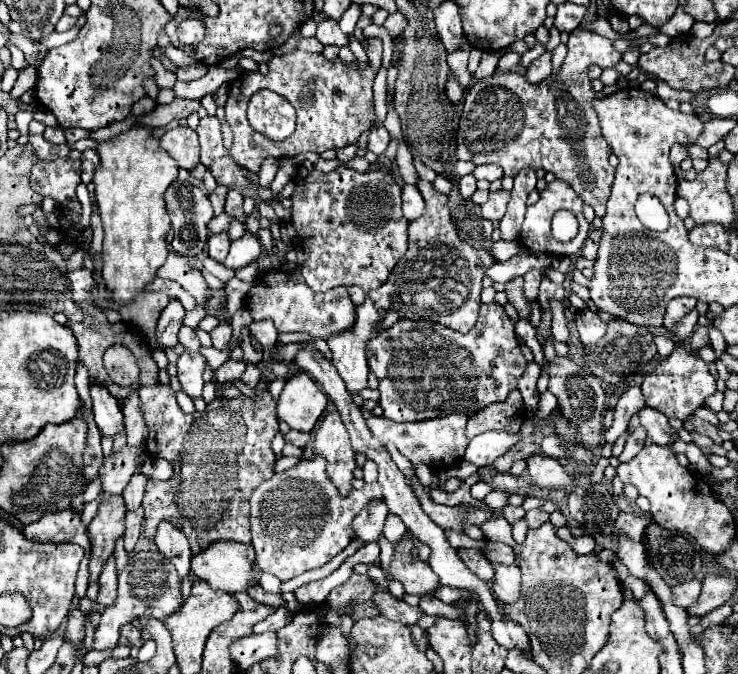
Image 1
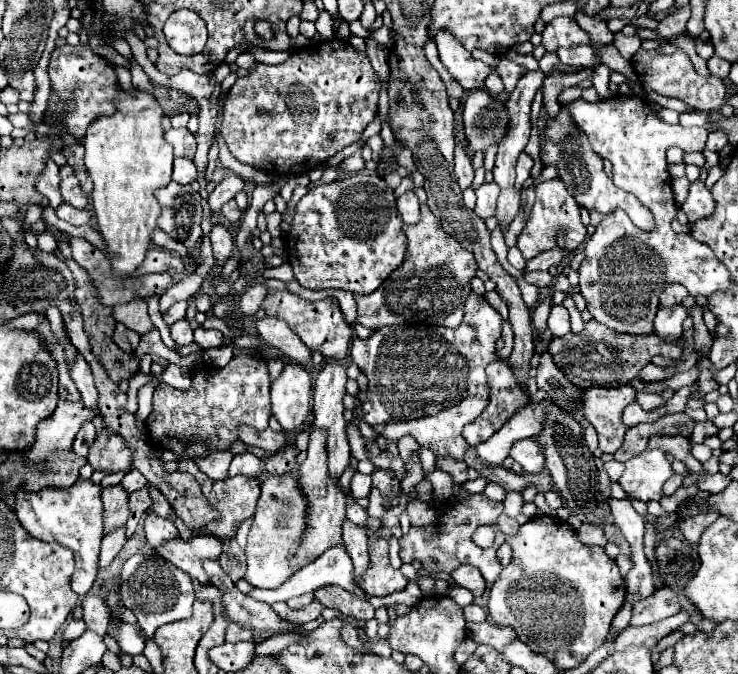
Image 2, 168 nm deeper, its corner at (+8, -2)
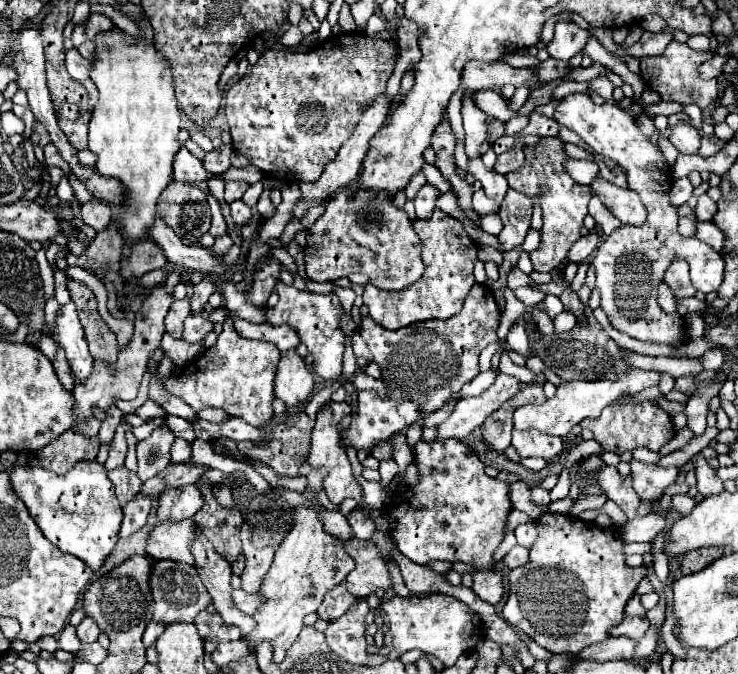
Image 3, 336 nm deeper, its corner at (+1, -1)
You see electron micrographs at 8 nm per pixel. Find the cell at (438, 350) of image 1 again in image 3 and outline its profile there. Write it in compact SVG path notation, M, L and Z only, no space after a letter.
M474 285L470 289L470 295L466 297L466 303L462 311L446 321L422 321L422 323L412 323L406 325L398 331L388 331L384 327L378 327L370 317L362 317L362 327L360 335L366 341L374 361L378 363L382 371L382 383L386 385L388 393L382 399L376 391L360 391L358 393L358 407L356 407L356 417L352 419L352 425L346 433L346 439L342 439L342 447L352 445L356 449L370 449L378 441L386 441L392 435L404 431L408 425L420 421L424 415L438 411L444 403L448 403L452 397L460 393L460 389L472 381L480 369L478 369L478 355L480 351L498 341L496 329L500 323L500 309L494 303L492 289L486 285Z

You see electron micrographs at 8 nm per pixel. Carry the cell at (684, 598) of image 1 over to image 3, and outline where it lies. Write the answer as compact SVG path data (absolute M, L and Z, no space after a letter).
M626 615L622 619L622 623L618 627L614 627L614 631L610 631L610 635L612 637L614 635L626 635L626 637L638 641L648 631L648 627L650 627L648 617L638 617L638 615L636 617L630 617L630 615Z

